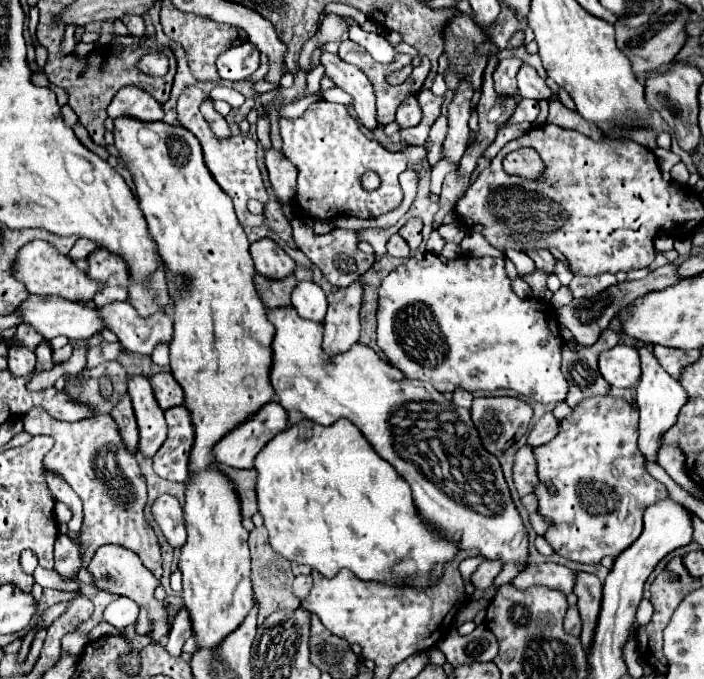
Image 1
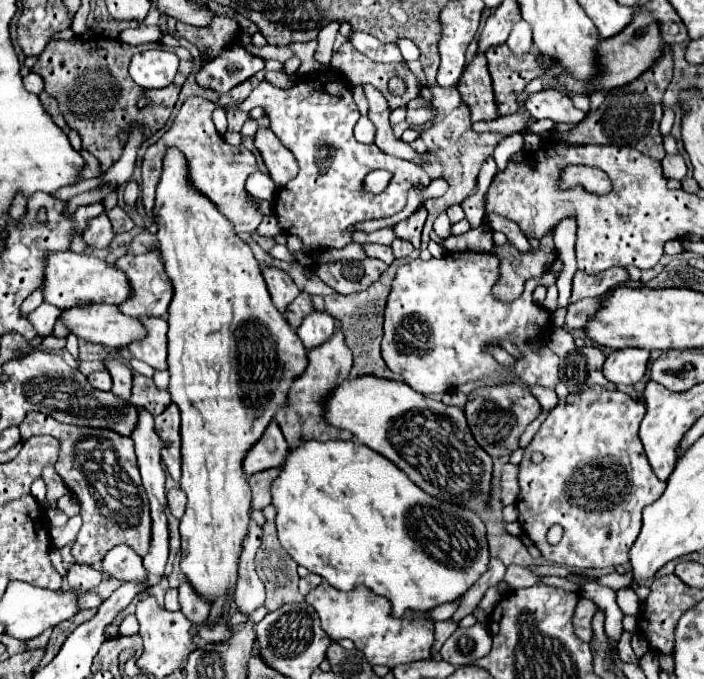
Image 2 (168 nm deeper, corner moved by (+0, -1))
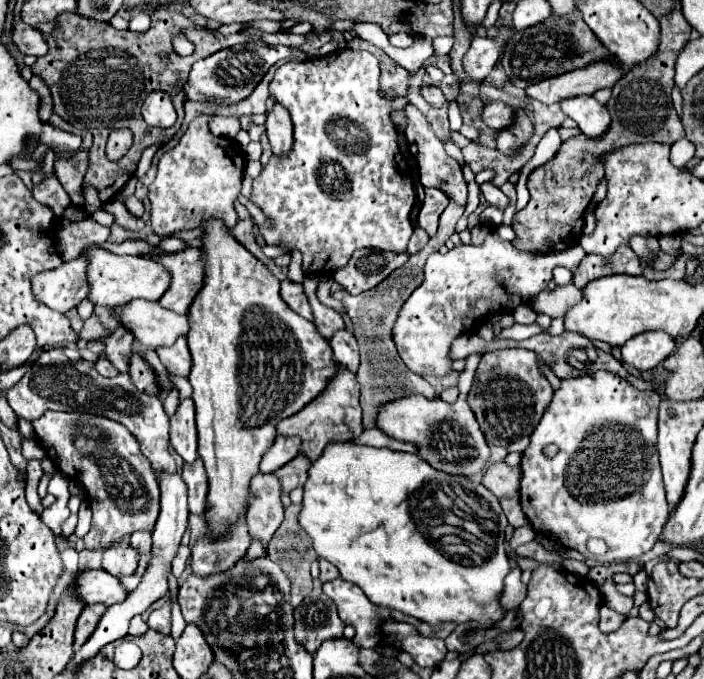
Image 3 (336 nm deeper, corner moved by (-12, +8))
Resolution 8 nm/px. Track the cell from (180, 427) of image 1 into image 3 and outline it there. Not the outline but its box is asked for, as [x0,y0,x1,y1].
[170,398,198,462]

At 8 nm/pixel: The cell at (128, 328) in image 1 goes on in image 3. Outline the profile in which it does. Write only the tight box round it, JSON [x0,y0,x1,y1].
[156,340,192,378]

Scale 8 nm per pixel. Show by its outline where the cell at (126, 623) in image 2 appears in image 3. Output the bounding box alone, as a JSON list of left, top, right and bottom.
[148,600,172,634]

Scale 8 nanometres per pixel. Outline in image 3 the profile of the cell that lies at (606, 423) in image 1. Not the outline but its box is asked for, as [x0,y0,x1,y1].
[520,370,668,562]

